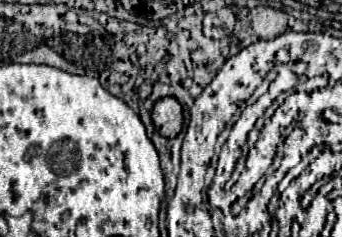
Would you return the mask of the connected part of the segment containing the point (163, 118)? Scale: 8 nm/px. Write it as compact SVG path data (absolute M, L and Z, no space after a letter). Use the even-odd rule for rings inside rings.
M161 98L151 110L155 128L165 138L175 138L183 128L183 110L175 98Z

